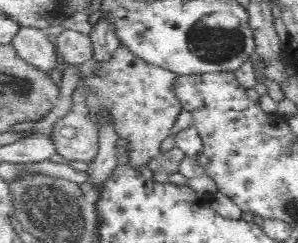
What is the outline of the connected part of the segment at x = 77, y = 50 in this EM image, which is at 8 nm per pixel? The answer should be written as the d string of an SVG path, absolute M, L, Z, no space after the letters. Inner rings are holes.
M64 29L52 41L61 65L82 65L94 56L90 36L81 31Z

